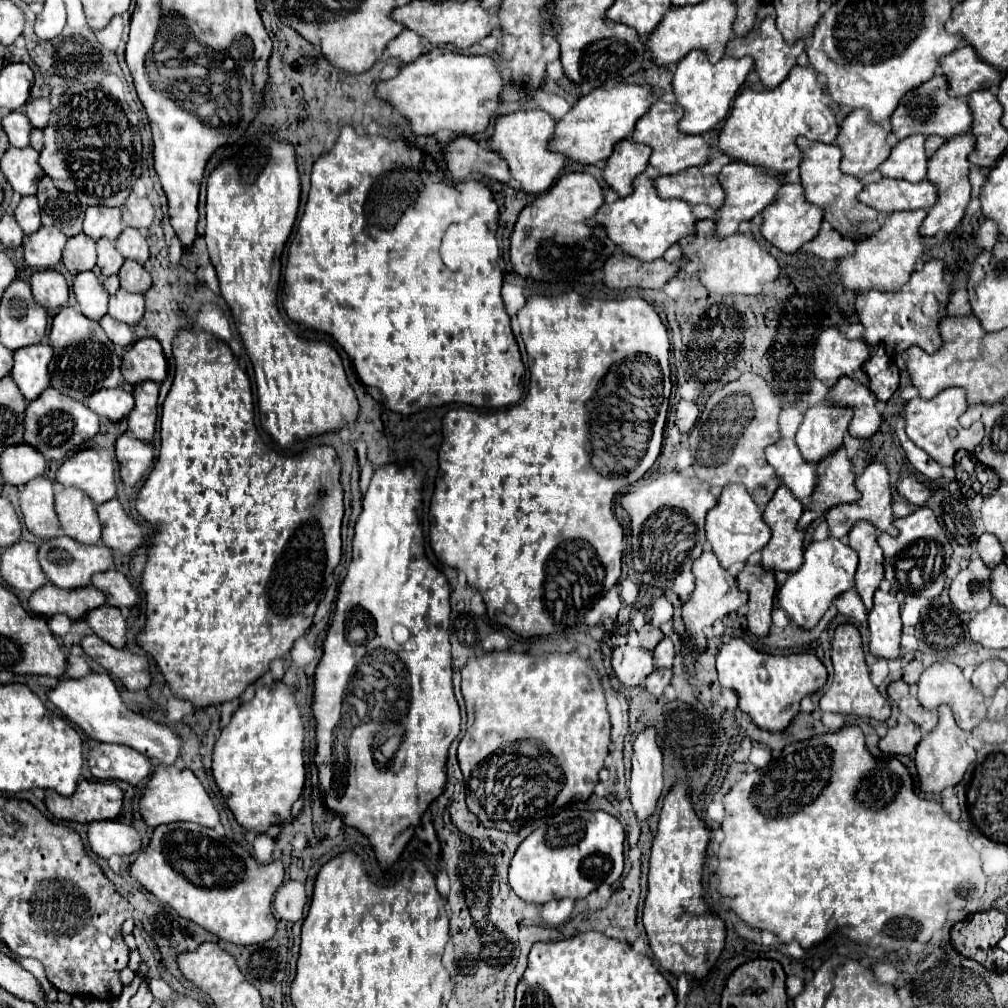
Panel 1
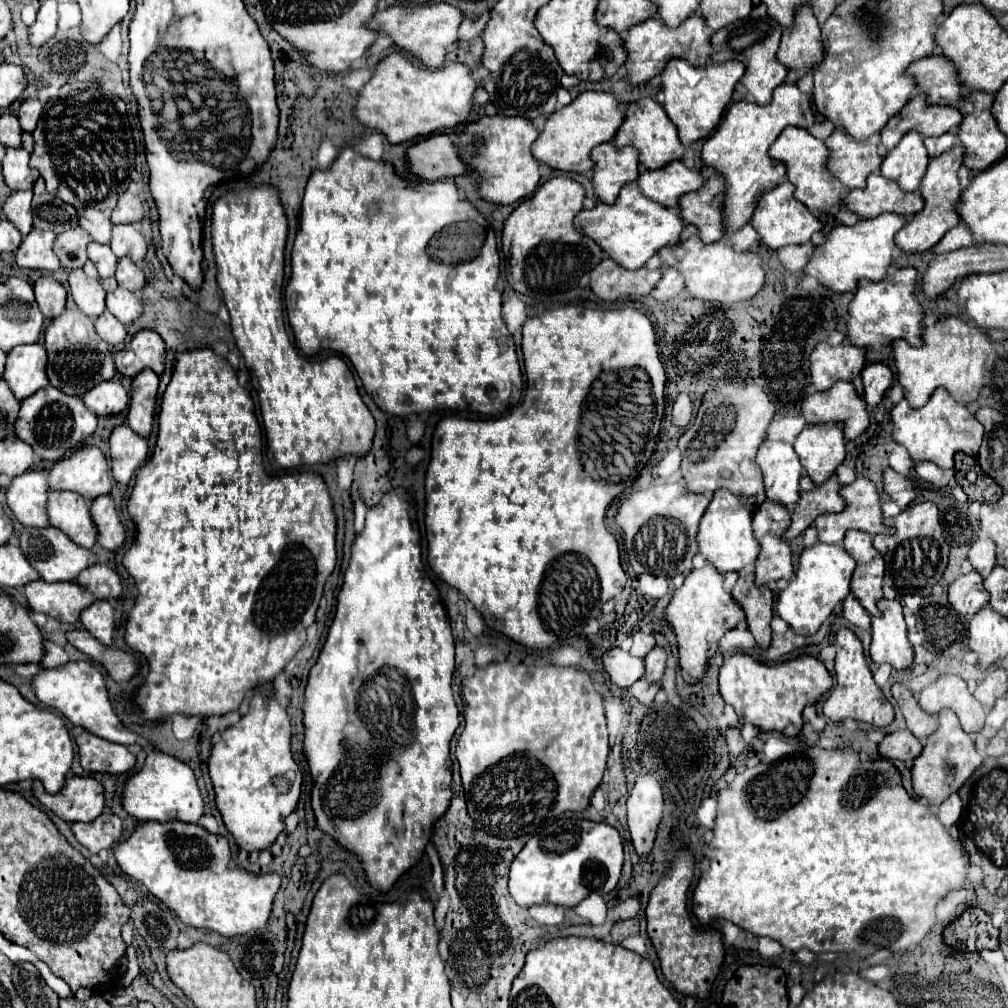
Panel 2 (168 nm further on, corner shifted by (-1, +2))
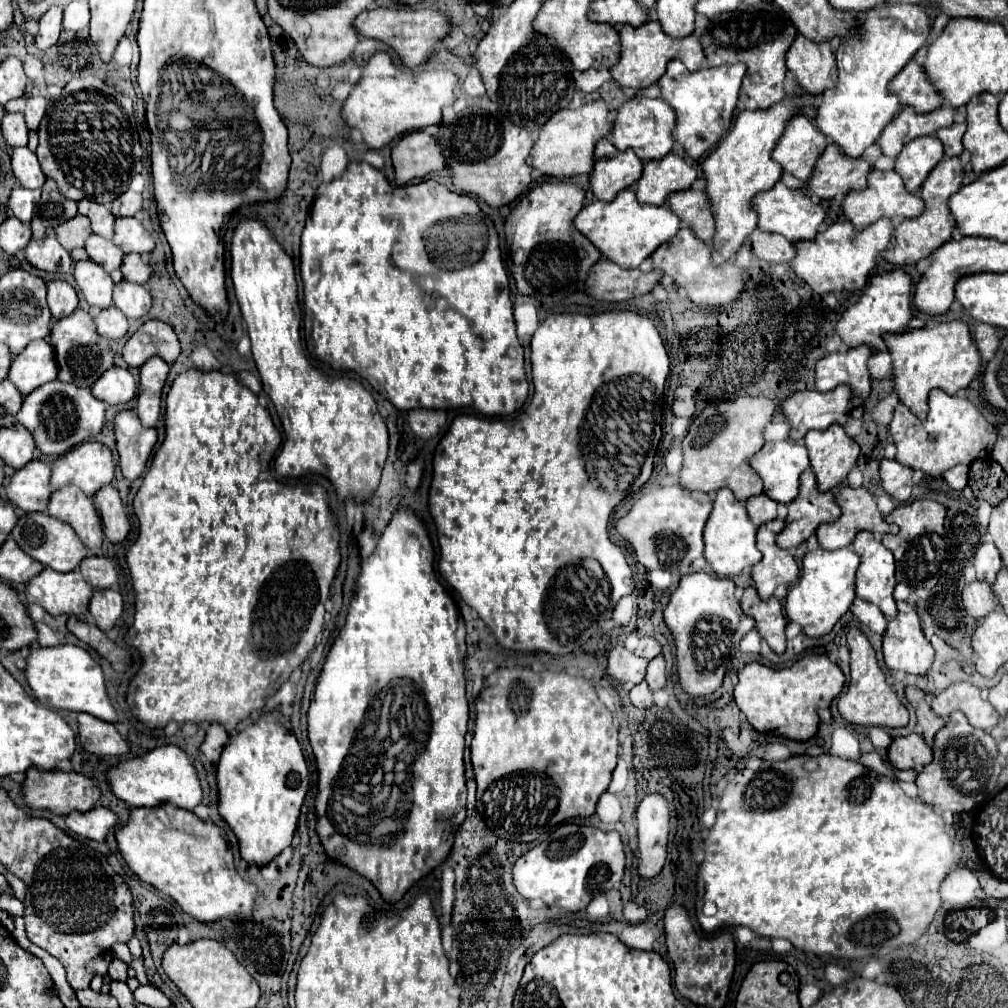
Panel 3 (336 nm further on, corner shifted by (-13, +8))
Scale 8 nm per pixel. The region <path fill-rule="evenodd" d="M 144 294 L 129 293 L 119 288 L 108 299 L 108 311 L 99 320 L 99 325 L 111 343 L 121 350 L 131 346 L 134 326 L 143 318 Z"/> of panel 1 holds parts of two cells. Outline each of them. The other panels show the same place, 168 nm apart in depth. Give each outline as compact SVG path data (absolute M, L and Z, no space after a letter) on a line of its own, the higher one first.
M119 288L117 293L110 295L108 299L107 314L121 323L134 327L143 318L145 303L144 294L129 293Z
M108 314L101 317L98 323L104 333L107 334L109 341L114 343L117 348L123 350L125 347L131 346L130 344L134 337L132 325L121 323Z

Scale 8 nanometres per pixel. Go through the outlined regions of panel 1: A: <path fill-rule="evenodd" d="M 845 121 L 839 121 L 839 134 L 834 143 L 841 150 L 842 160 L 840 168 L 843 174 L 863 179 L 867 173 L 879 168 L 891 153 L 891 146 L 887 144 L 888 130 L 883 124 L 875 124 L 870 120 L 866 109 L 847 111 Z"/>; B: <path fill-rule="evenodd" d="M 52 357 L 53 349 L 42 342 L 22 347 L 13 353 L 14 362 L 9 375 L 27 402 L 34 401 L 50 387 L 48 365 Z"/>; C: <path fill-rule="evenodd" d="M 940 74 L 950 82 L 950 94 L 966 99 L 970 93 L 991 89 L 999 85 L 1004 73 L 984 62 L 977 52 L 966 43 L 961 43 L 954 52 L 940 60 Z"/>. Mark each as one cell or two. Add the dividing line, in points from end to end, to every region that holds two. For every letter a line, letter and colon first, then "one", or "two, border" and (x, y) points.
A: one
B: one
C: one

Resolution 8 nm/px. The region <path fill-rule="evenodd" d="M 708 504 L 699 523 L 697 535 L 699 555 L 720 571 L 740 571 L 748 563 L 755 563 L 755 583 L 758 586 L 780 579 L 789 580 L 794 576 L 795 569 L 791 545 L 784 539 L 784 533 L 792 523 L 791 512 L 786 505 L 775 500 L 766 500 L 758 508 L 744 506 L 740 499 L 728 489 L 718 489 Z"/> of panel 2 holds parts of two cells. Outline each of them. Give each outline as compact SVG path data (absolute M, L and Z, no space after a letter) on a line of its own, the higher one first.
M718 489L713 496L699 523L699 555L705 561L712 562L719 573L740 571L748 563L755 563L760 551L759 539L752 529L754 509L744 506L744 503L728 489Z
M766 500L765 503L761 503L758 508L754 509L752 529L760 543L760 551L753 572L756 585L762 586L780 579L789 580L794 576L793 552L790 548L793 543L784 539L784 533L790 528L791 523L791 512L788 511L786 505L778 501Z

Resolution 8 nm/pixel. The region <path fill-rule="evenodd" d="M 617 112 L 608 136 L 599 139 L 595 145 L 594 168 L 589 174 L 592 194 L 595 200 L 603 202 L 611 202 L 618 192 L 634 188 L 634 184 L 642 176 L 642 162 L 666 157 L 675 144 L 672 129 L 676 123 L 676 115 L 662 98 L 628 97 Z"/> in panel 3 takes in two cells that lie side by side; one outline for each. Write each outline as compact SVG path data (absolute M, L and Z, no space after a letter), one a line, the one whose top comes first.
M628 97L617 112L608 137L618 150L633 150L641 161L661 159L671 153L675 144L672 129L676 123L676 115L666 101L662 98Z
M608 136L599 139L593 158L594 168L589 174L589 187L595 200L613 201L618 192L634 188L642 176L643 161L633 150L618 150Z

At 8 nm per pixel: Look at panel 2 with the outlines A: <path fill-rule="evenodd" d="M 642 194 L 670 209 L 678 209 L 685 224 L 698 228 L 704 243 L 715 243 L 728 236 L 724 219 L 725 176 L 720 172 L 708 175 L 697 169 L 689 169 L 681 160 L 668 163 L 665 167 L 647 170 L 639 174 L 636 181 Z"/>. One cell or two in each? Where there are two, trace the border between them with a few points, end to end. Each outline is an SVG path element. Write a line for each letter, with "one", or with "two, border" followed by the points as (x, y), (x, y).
A: two, border (706, 177), (698, 190), (687, 193), (682, 197), (678, 203), (678, 208)

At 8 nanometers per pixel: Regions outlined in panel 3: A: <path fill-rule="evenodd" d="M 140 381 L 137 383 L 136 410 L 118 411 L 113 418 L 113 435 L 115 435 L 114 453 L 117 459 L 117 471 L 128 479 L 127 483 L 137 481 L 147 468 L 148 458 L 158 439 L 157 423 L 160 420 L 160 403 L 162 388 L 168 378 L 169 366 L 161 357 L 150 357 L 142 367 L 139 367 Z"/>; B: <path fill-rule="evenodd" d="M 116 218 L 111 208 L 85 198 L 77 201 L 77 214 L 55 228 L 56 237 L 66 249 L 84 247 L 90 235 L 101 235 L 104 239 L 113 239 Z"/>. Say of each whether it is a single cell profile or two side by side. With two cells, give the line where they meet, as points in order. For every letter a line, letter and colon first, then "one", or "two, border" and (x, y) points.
A: two, border (136, 410), (136, 416), (143, 424), (155, 428)
B: two, border (77, 213), (80, 212), (89, 220), (93, 233)

